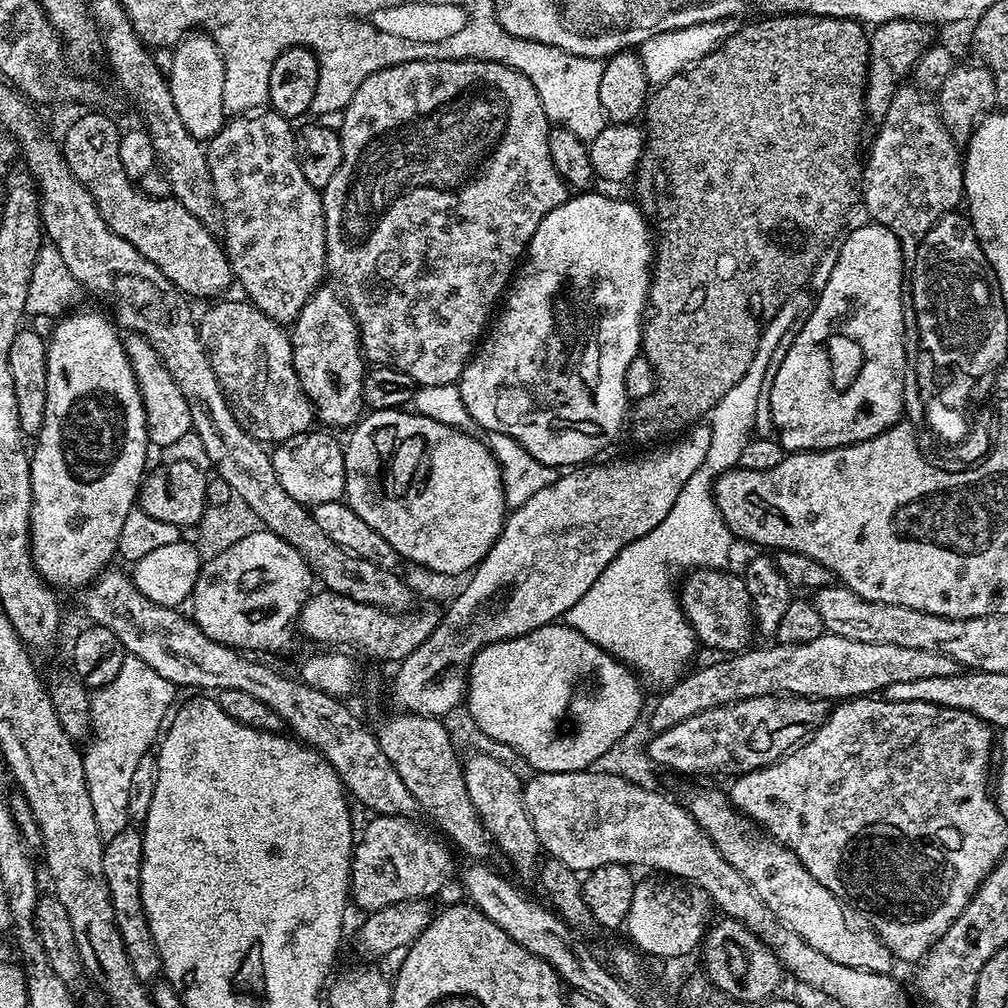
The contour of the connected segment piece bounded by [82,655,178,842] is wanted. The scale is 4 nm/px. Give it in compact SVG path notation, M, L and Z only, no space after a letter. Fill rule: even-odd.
M125 655L118 678L104 688L95 689L92 698L92 732L100 728L100 736L136 736L144 748L87 748L83 749L86 786L90 790L90 806L94 806L94 822L98 822L100 837L112 840L123 828L129 827L127 812L130 781L144 755L153 751L170 713L172 699L178 693L177 685L171 684L158 670L146 666L136 656Z

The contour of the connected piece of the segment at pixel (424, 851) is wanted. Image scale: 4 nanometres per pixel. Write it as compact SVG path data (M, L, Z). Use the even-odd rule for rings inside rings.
M373 815L371 819L352 849L350 896L354 904L371 913L403 900L432 898L447 886L452 876L452 856L443 839L435 840L420 832L412 818Z

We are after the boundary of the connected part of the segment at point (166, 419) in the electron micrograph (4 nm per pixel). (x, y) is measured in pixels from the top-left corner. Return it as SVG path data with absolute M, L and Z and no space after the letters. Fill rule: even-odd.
M128 332L123 337L124 352L128 356L130 366L134 370L134 378L138 382L140 397L144 403L148 438L160 450L167 450L182 434L193 431L190 406L186 404L181 390L174 382L174 378L167 372L163 359L155 352L154 346L137 332Z

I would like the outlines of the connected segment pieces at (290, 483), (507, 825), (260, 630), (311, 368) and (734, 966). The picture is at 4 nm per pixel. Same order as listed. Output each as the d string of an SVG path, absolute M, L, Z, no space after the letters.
M309 430L286 439L271 453L273 468L280 478L282 488L298 503L315 506L322 502L343 499L345 488L345 458L343 445L326 430Z
M474 754L468 760L466 758L463 769L470 800L495 847L522 877L533 879L539 873L542 849L525 809L523 779L520 780L506 763L490 754Z
M259 530L201 567L194 593L196 625L214 642L245 654L280 652L298 636L298 617L310 592L308 578L308 564L290 542Z
M328 287L317 288L291 325L292 361L298 382L312 403L315 419L329 429L348 430L360 420L366 408L363 400L366 357L351 308L335 287Z
M720 918L716 925L713 923L703 938L703 950L702 968L708 979L727 997L741 1000L746 1006L768 1000L775 983L786 975L770 946L760 941L742 921Z

